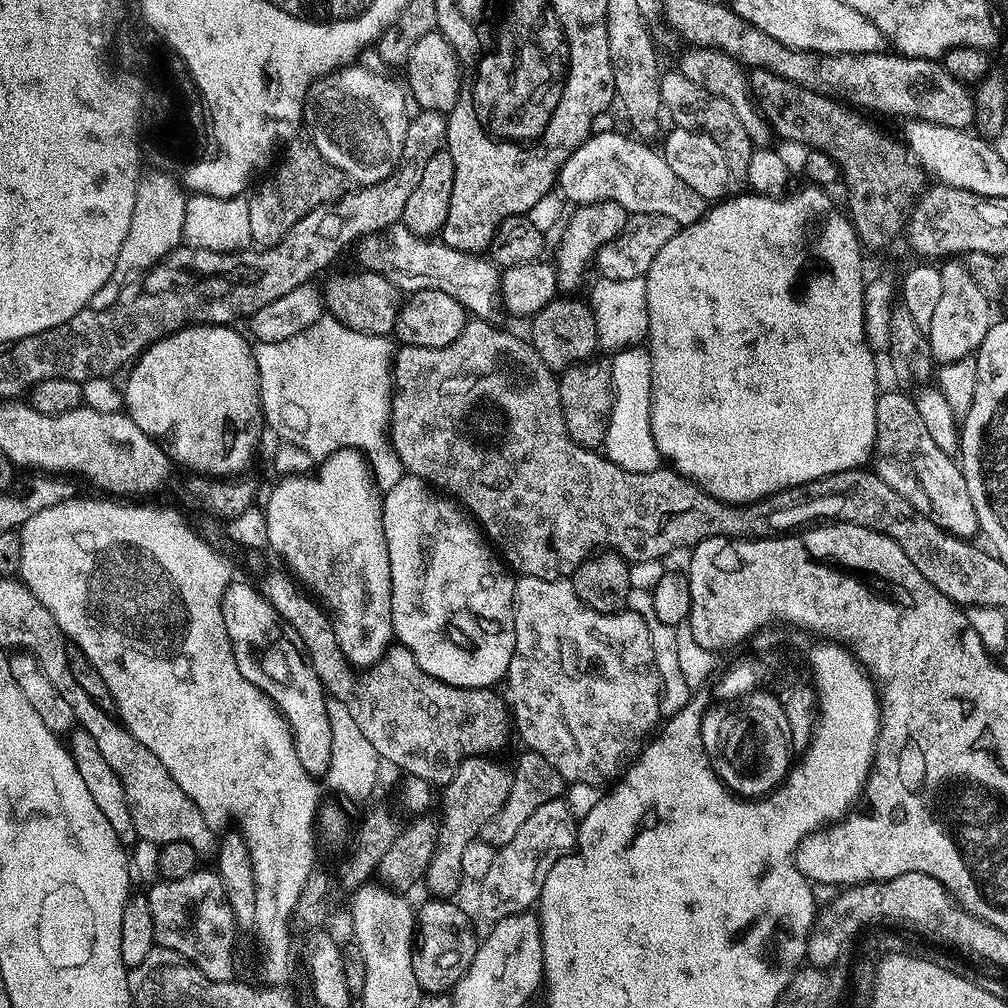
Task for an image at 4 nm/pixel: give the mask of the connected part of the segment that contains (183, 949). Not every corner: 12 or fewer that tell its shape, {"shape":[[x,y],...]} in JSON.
{"shape":[[215,871],[146,892],[157,945],[236,980],[238,923]]}

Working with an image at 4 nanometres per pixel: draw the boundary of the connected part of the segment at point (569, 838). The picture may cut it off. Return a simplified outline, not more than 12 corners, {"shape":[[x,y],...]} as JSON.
{"shape":[[567,799],[538,806],[478,882],[495,922],[539,901],[576,847]]}

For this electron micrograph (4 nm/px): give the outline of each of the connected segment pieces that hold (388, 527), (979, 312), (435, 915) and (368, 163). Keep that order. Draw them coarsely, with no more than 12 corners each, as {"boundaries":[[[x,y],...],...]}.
{"boundaries":[[[383,493],[392,631],[450,686],[492,688],[516,580],[447,495]],[[967,263],[939,265],[942,294],[926,330],[932,359],[975,353],[994,323]],[[448,898],[415,913],[421,993],[451,993],[478,936]],[[391,75],[321,76],[302,120],[360,186],[400,163],[410,119]]]}

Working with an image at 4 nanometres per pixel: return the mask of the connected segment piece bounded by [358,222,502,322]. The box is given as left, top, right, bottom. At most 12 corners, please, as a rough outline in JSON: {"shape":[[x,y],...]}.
{"shape":[[402,222],[359,241],[401,293],[442,290],[477,320],[502,312],[491,259]]}

